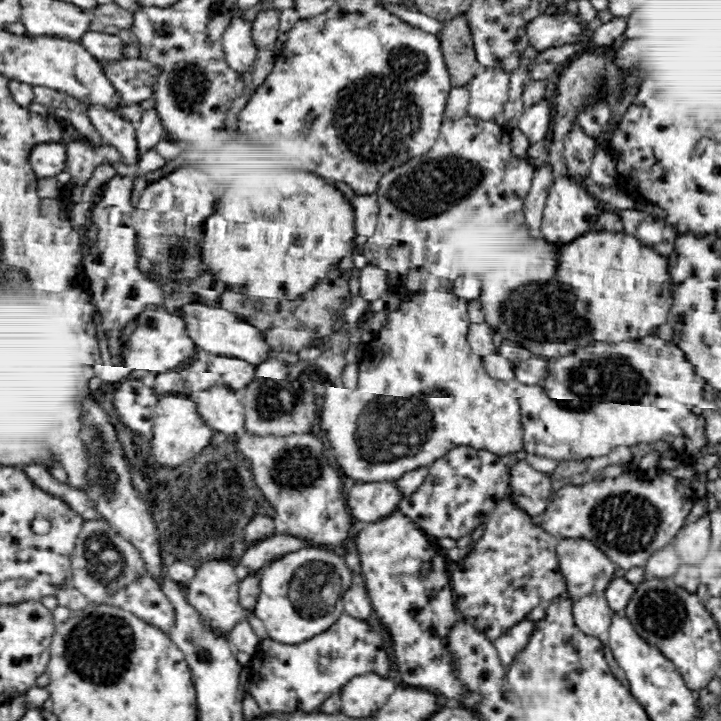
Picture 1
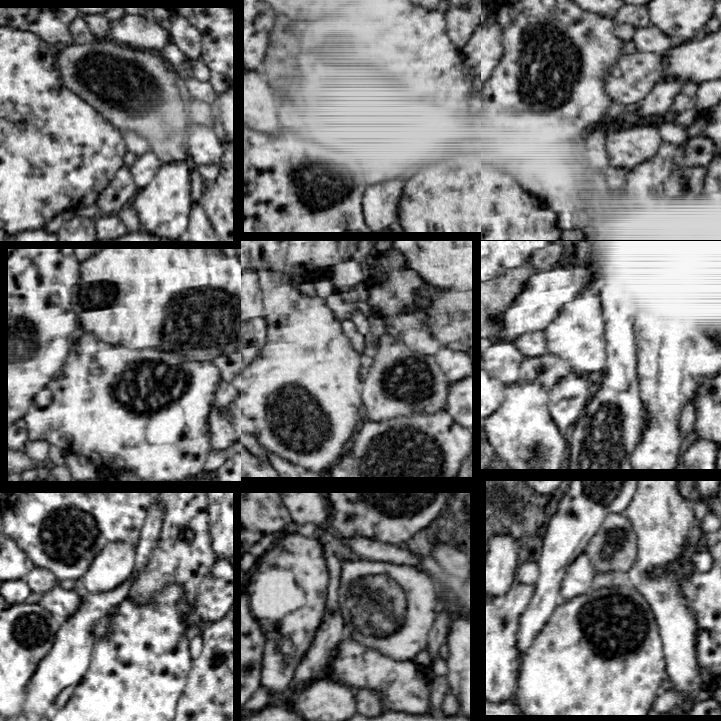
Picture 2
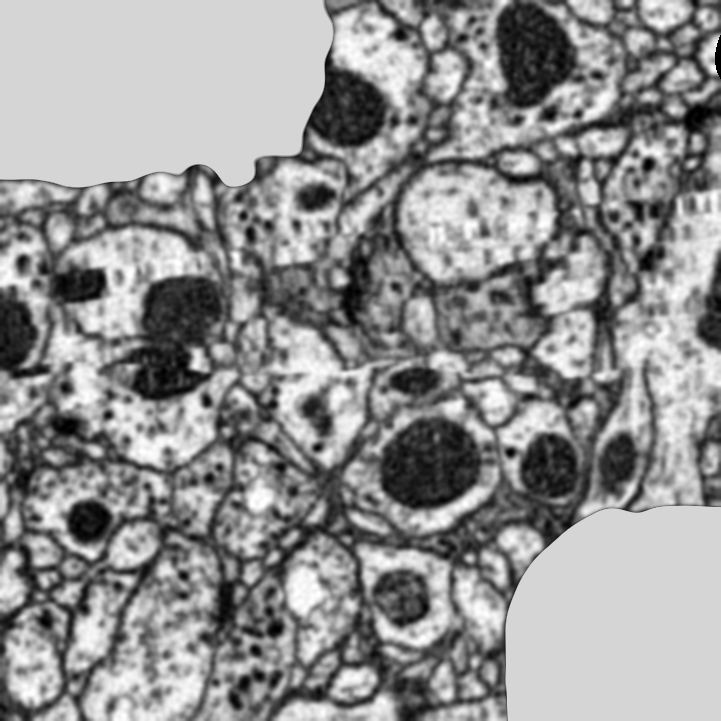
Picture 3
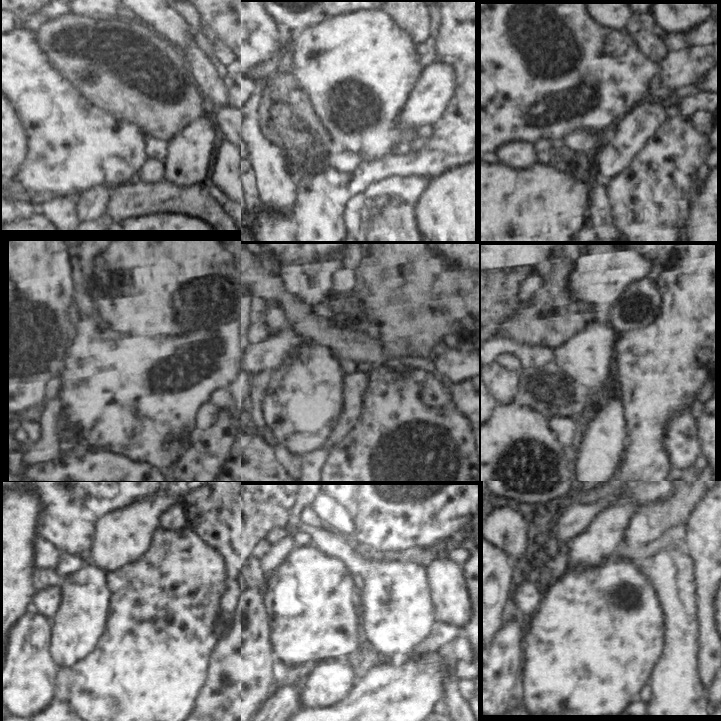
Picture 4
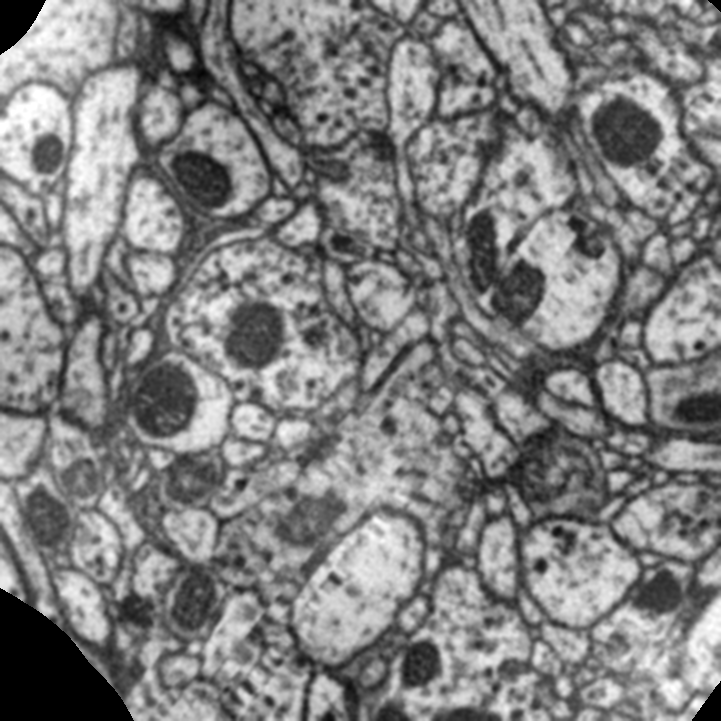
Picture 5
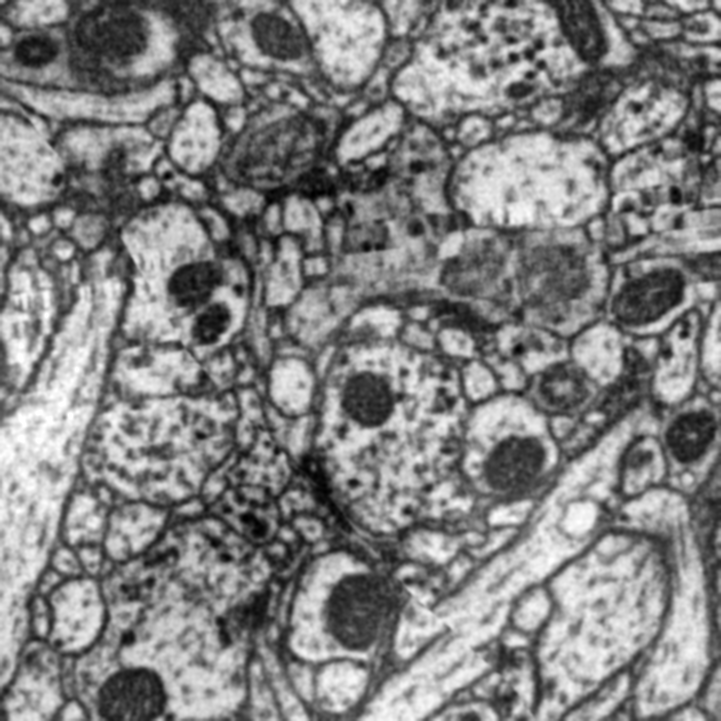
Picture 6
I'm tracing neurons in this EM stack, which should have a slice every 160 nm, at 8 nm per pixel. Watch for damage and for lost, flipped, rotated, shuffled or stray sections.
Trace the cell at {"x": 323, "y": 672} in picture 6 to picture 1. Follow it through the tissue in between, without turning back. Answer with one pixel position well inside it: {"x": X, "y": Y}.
{"x": 360, "y": 698}

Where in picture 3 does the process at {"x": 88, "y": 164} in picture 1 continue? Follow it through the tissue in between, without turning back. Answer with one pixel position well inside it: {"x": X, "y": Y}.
{"x": 600, "y": 143}

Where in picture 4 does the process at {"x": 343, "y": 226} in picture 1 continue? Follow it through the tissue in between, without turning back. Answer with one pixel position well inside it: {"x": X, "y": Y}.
{"x": 485, "y": 217}

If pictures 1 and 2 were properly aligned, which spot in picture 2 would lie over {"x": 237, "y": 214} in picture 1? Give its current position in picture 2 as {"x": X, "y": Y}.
{"x": 499, "y": 212}

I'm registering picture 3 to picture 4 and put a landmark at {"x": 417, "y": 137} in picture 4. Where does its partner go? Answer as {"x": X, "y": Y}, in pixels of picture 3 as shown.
{"x": 409, "y": 135}

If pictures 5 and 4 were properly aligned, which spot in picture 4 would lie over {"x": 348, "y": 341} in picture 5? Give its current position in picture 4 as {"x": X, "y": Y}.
{"x": 354, "y": 386}

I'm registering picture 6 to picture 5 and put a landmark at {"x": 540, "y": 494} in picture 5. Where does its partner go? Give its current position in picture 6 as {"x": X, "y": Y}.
{"x": 319, "y": 129}

